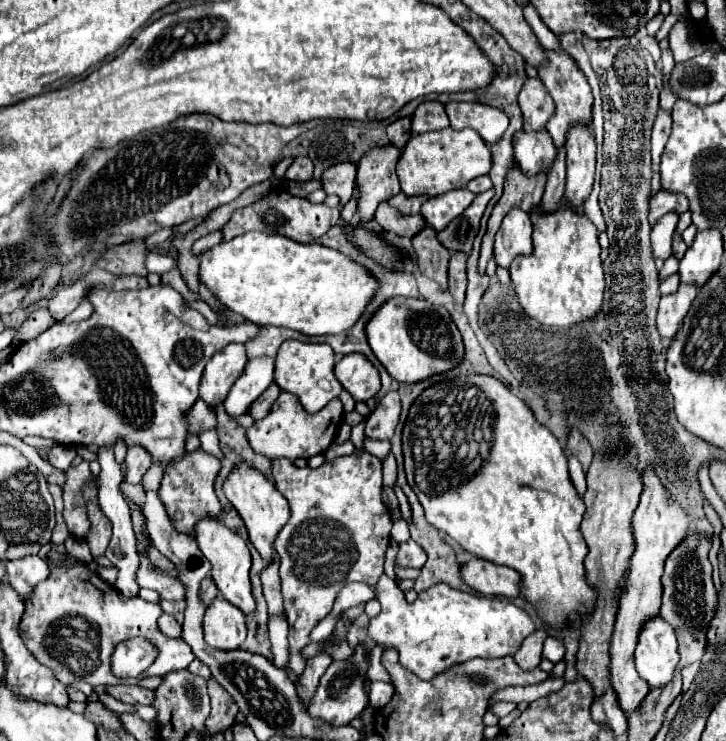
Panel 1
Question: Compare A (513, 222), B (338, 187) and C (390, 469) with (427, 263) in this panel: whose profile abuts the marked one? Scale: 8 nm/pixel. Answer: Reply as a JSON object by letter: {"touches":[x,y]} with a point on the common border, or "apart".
{"A":"apart","B":"apart","C":"apart"}

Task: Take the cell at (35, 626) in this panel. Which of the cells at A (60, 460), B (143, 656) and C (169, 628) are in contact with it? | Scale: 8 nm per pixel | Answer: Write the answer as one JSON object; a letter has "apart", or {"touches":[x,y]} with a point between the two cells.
{"A":"apart","B":{"touches":[127,639]},"C":{"touches":[162,632]}}

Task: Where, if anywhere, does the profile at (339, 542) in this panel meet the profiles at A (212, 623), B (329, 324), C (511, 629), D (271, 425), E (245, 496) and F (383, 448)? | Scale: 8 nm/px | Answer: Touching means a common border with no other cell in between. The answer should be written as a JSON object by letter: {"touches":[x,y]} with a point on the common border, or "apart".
{"A":"apart","B":"apart","C":{"touches":[378,579]},"D":{"touches":[283,457]},"E":{"touches":[288,516]},"F":{"touches":[373,455]}}

